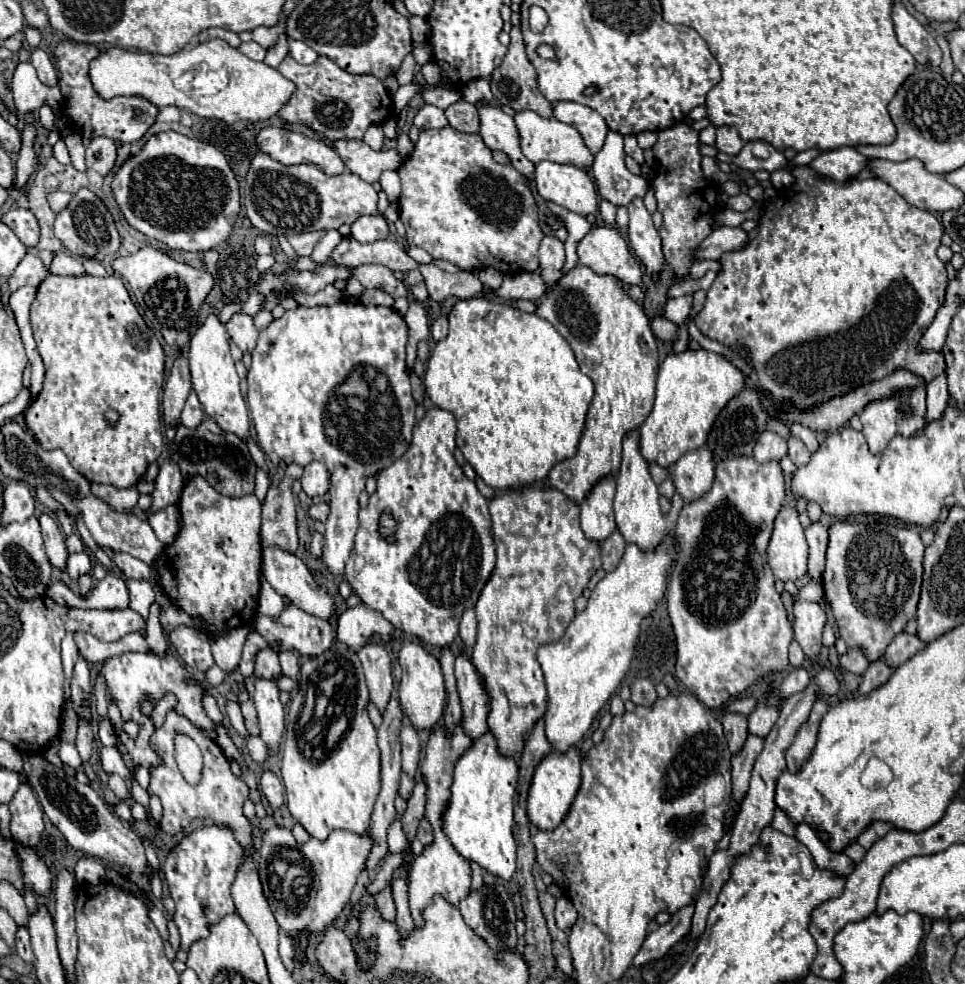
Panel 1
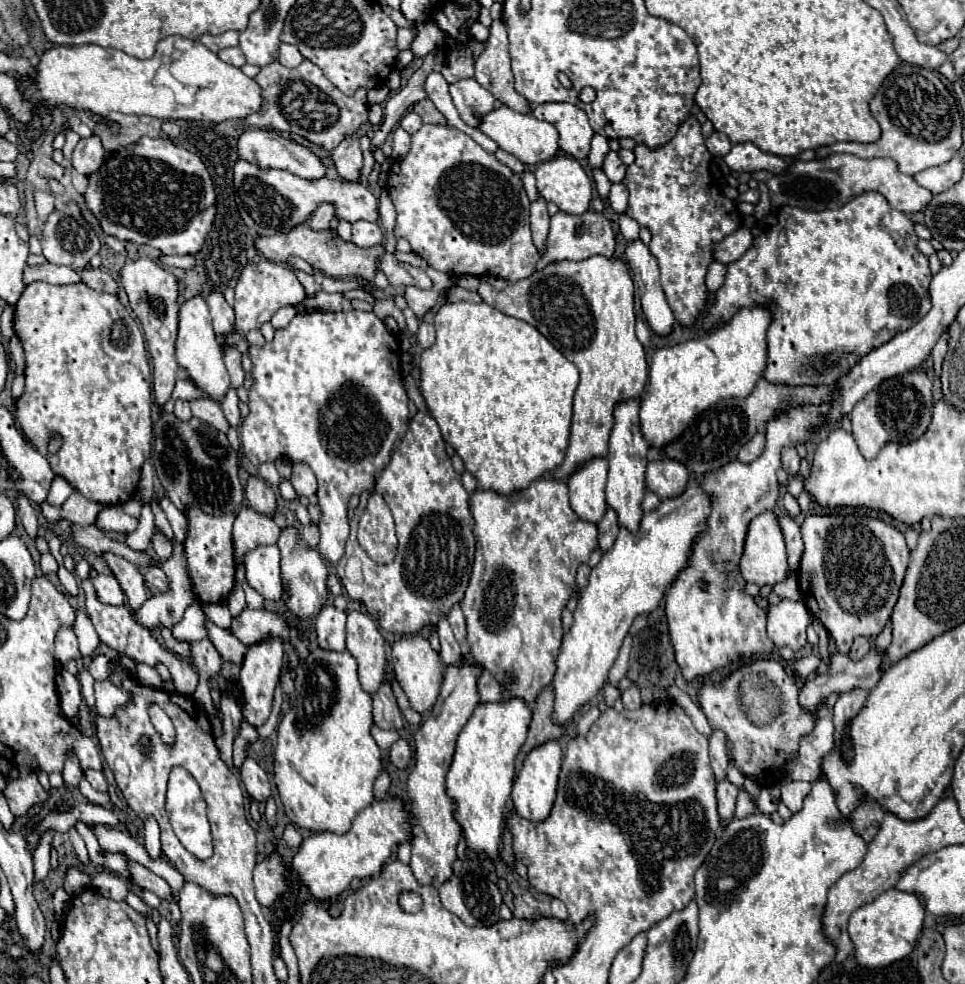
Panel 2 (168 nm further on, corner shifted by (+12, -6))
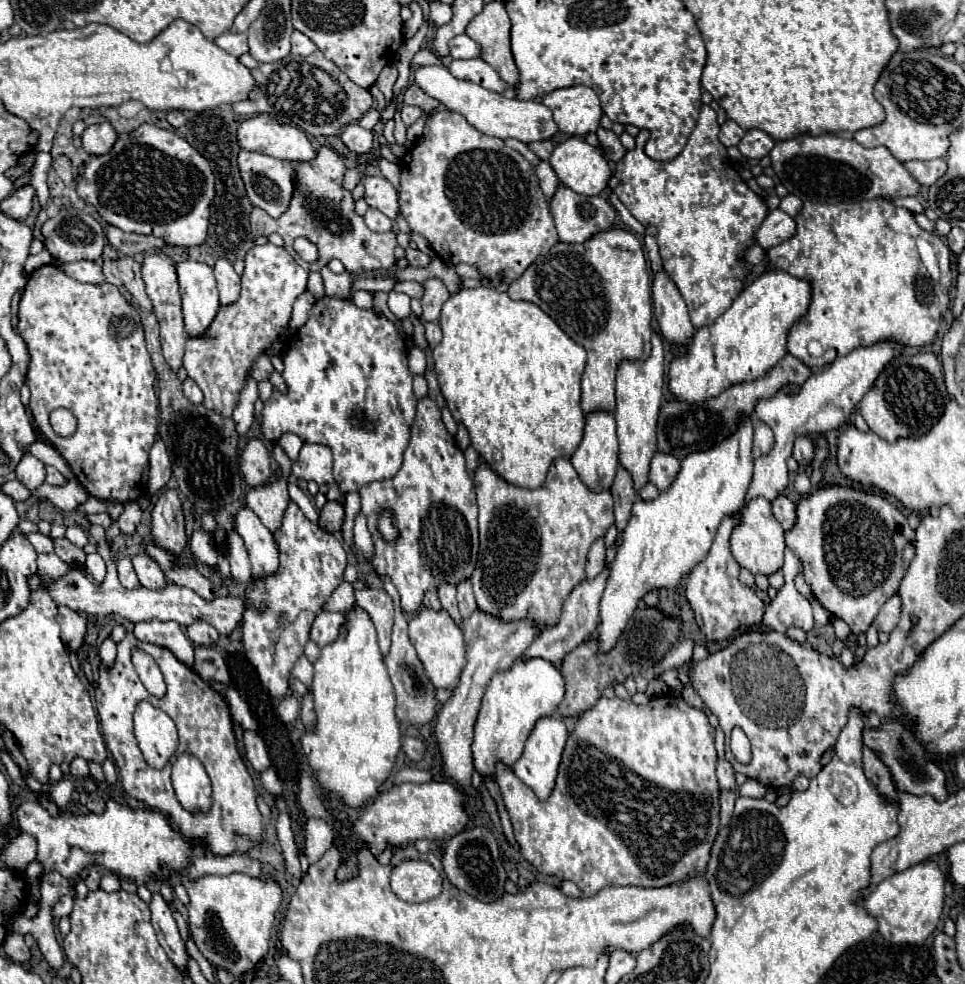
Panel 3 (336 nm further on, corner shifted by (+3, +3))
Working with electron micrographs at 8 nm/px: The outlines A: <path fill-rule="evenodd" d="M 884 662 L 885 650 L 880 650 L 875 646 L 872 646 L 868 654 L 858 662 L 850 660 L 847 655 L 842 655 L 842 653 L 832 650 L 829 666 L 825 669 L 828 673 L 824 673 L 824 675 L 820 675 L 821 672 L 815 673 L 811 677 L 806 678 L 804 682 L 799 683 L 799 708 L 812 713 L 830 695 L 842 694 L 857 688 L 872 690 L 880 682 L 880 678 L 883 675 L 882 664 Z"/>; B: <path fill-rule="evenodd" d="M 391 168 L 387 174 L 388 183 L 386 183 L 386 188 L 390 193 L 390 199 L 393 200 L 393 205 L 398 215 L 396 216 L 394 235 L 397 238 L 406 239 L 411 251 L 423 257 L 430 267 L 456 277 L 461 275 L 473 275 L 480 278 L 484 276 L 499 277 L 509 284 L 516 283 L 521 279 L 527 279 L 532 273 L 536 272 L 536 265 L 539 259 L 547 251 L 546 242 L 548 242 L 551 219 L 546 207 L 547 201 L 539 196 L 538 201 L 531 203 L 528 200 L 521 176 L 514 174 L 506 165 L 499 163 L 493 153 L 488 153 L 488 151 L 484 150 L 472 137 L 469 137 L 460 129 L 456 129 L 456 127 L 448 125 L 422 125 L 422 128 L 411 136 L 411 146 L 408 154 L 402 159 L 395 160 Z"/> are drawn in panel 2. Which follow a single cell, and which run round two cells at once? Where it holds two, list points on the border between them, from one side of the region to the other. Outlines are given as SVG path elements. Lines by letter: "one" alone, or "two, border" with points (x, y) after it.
A: one
B: two, border (531, 203), (528, 209), (530, 236), (540, 256)

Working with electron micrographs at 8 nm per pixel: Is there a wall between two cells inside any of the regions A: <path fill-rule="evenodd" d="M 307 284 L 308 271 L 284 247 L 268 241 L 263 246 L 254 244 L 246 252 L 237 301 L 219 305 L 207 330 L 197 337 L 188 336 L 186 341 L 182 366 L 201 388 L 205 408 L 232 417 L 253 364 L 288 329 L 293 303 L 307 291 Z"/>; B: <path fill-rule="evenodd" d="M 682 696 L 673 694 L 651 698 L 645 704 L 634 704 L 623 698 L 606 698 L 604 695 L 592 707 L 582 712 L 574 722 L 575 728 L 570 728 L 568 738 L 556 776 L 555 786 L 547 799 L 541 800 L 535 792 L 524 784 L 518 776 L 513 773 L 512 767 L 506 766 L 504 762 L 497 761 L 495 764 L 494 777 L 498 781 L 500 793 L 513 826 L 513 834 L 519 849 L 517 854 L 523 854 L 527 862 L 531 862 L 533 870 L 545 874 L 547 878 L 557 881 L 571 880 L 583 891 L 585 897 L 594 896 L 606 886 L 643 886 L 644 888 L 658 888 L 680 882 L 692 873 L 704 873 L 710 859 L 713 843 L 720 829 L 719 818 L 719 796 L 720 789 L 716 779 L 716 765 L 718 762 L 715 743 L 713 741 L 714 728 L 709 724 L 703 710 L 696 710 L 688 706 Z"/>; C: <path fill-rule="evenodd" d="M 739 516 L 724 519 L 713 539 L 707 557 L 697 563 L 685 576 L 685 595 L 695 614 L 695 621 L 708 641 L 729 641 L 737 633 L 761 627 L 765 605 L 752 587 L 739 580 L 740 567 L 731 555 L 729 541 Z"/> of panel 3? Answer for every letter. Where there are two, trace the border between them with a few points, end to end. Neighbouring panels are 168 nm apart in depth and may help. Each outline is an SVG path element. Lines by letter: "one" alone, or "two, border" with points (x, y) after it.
A: one
B: one
C: one

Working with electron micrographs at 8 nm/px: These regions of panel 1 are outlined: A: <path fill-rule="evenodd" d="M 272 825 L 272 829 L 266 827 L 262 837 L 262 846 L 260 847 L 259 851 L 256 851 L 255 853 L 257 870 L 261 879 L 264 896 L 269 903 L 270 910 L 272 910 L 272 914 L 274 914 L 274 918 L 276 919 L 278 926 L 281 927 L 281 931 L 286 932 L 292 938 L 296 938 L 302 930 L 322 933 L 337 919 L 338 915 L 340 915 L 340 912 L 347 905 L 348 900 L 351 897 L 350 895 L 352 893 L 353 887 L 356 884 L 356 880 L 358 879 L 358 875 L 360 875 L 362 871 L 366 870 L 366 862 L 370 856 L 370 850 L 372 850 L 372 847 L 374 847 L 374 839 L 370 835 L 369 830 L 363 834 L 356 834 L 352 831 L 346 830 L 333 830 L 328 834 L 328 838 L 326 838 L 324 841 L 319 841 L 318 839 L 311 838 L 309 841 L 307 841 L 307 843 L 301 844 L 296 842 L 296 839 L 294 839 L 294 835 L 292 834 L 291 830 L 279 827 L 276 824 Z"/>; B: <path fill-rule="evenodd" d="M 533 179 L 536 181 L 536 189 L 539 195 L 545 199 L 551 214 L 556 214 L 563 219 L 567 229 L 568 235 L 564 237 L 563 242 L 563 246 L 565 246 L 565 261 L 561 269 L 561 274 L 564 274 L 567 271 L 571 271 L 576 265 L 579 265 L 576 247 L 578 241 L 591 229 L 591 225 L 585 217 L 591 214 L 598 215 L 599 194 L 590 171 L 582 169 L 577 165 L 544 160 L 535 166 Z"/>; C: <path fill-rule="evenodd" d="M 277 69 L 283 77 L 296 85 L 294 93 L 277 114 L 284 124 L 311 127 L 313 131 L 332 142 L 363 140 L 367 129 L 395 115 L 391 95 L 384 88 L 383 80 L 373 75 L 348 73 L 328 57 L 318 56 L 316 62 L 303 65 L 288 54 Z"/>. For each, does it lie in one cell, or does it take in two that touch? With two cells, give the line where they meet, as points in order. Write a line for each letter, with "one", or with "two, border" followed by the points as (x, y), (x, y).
A: one
B: two, border (545, 201), (553, 201), (584, 217)
C: one

